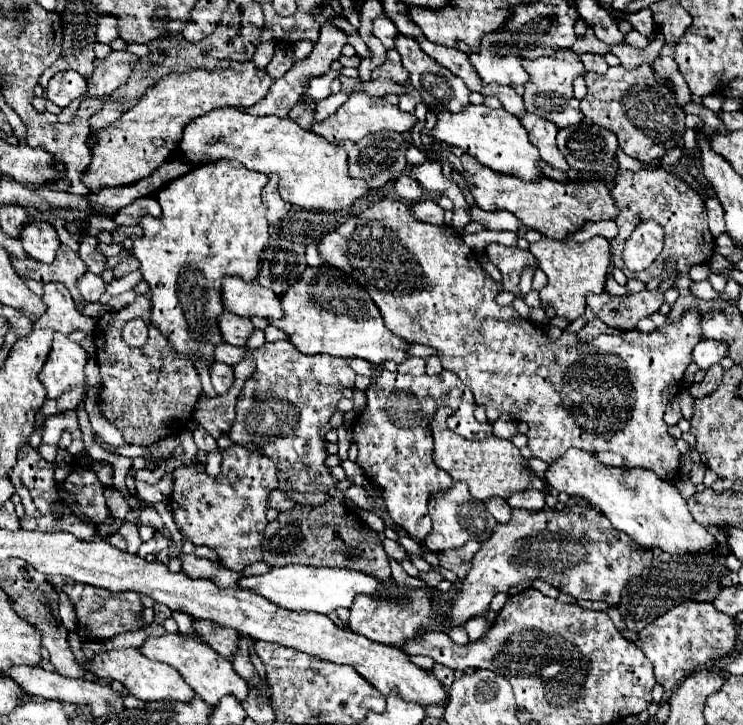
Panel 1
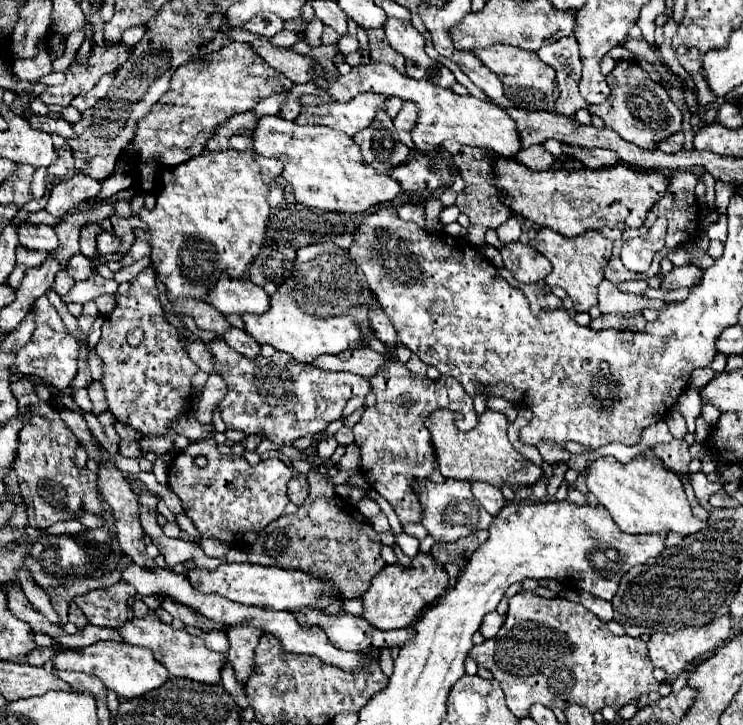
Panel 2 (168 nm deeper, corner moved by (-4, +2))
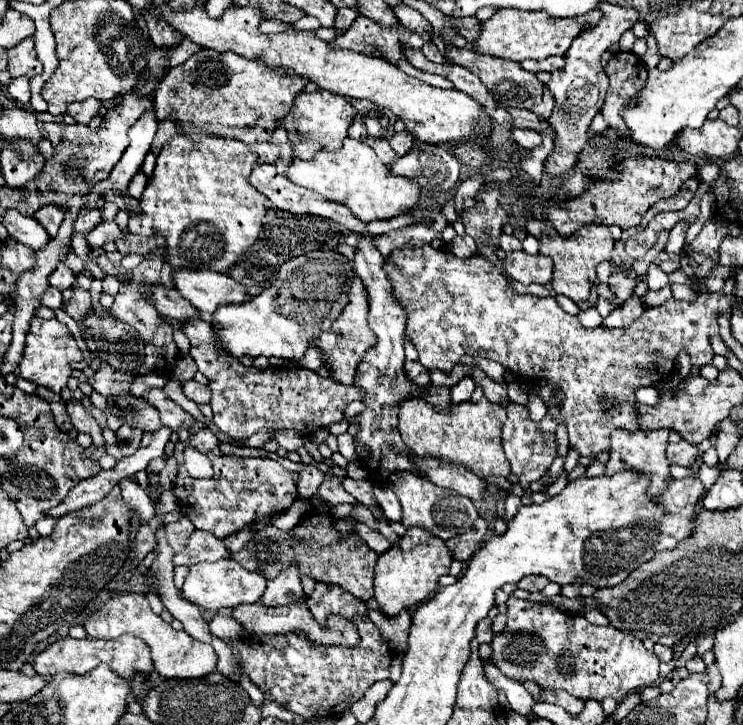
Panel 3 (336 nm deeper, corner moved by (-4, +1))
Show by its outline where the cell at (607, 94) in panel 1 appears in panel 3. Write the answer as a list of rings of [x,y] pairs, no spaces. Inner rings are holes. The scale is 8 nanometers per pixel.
[[[618,51],[612,55],[606,71],[610,77],[610,89],[600,113],[610,129],[616,129],[620,135],[628,137],[628,127],[620,117],[620,109],[634,101],[640,89],[644,89],[648,69],[634,53]]]

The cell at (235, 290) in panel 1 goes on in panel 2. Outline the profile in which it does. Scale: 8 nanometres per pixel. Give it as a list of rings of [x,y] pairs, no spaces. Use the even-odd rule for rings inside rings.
[[[228,274],[220,276],[214,288],[208,290],[206,302],[214,306],[220,314],[262,314],[268,310],[268,294],[252,284],[248,278],[232,278]]]

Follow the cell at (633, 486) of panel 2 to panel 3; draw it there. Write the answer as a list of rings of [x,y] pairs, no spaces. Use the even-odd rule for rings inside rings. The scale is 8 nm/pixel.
[[[664,427],[664,429],[656,429],[656,431],[636,431],[636,433],[628,433],[622,430],[612,432],[610,447],[610,461],[608,461],[608,471],[620,471],[620,469],[632,469],[636,473],[644,473],[650,477],[650,487],[648,487],[648,497],[660,497],[662,491],[668,489],[668,485],[672,483],[672,475],[670,475],[670,463],[666,459],[666,445],[668,445],[668,435],[672,429]]]

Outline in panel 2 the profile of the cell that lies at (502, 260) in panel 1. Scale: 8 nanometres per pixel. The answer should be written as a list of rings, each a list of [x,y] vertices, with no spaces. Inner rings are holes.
[[[520,242],[506,244],[502,248],[502,258],[504,266],[522,284],[534,284],[538,280],[544,280],[552,270],[552,264],[530,244],[526,246]]]

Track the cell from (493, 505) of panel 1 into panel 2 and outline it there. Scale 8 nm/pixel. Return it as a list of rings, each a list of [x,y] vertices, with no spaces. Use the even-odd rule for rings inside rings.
[[[472,482],[472,494],[492,516],[496,516],[502,510],[502,506],[506,504],[502,492],[496,486],[490,486],[484,482]]]

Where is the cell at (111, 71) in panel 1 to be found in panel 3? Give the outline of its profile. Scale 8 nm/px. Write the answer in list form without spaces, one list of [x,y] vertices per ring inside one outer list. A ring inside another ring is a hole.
[[[84,99],[84,101],[80,101],[80,103],[72,103],[72,105],[68,105],[68,115],[72,115],[78,123],[84,123],[84,125],[88,125],[96,115],[98,115],[98,109],[100,109],[100,101],[96,101],[96,99]]]

